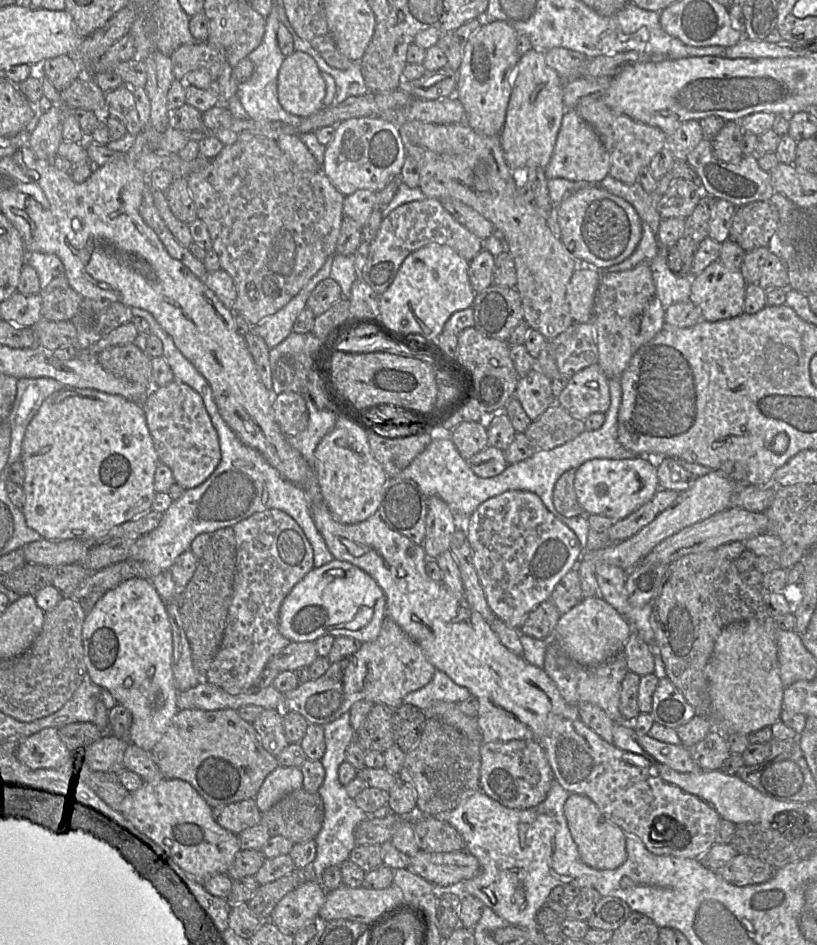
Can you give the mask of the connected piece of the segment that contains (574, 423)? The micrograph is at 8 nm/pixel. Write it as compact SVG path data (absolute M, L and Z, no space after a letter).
M557 402L550 405L536 420L532 421L525 431L516 433L512 443L504 450L504 456L508 464L514 464L525 460L535 453L551 450L573 440L585 431L584 421L573 418Z

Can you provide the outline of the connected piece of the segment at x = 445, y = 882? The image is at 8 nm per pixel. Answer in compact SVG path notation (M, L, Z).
M420 850L409 857L408 868L437 888L451 888L481 871L479 861L467 850L443 853Z

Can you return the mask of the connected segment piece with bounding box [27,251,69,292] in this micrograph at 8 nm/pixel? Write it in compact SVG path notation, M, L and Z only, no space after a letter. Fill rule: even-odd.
M35 251L28 253L27 263L37 272L41 291L51 292L58 287L69 286L68 279L64 273L63 262L58 256ZM54 269L59 270L61 273L57 278L53 277Z

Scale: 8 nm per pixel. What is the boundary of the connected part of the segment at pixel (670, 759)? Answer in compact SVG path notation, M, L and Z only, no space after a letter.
M644 736L636 737L638 744L653 757L655 761L681 773L699 773L703 771L691 758L688 748L658 741Z

